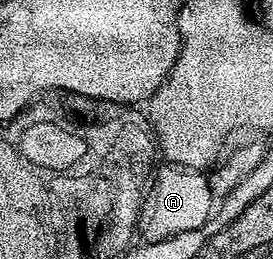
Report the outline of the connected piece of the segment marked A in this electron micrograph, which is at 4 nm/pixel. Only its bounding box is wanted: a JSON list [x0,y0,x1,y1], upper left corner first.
[138,165,215,242]

